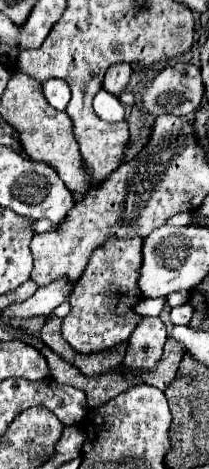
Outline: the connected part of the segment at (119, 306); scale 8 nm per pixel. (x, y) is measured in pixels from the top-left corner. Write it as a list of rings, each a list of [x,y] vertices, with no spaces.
[[[110,239],[94,251],[88,267],[76,283],[68,303],[70,313],[62,319],[62,337],[80,355],[92,355],[112,349],[130,339],[132,331],[144,319],[134,309],[144,299],[138,287],[142,267],[142,239]]]

